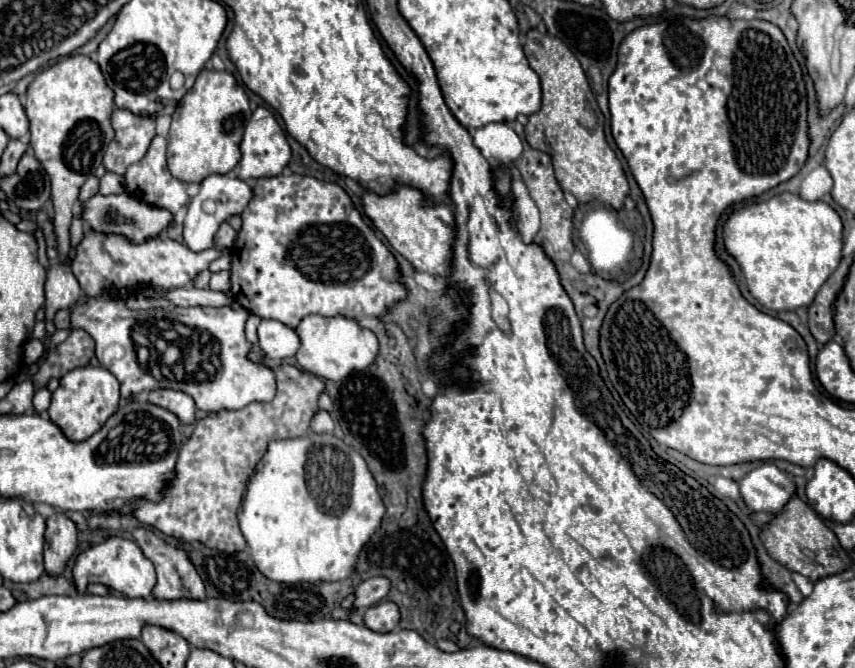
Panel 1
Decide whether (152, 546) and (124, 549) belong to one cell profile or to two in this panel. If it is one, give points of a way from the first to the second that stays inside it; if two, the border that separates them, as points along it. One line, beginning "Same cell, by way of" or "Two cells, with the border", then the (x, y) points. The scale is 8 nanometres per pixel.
Two cells, with the border (132, 539), (155, 567), (157, 581), (152, 591), (154, 597)

